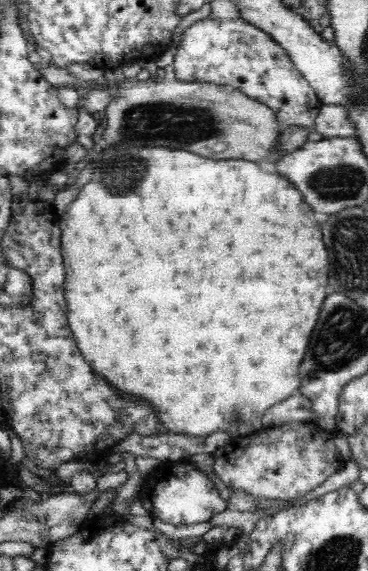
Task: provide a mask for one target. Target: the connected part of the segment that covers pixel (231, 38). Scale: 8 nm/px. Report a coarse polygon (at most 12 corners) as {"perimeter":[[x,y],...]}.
{"perimeter":[[211,16],[185,30],[181,82],[235,86],[279,128],[321,100],[263,30]]}

